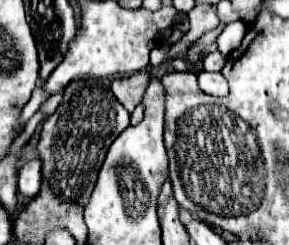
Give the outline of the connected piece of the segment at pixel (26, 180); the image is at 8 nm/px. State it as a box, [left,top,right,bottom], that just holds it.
[19,159,41,197]

